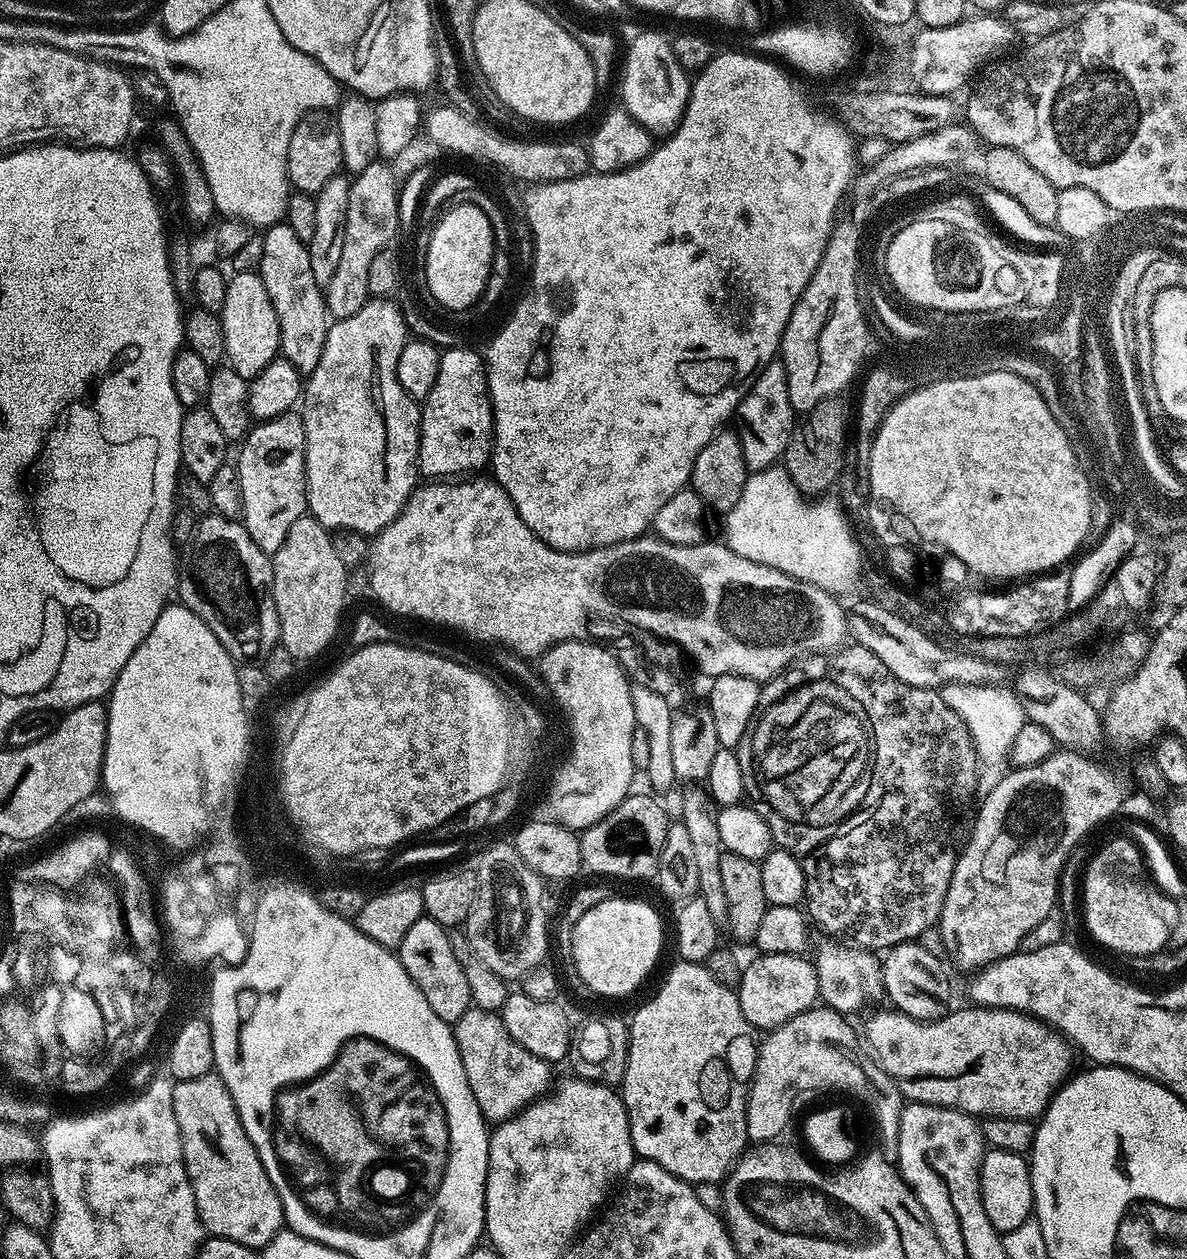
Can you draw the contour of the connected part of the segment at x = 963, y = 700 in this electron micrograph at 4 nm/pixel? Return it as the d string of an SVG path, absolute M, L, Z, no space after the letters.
M989 686L952 690L947 693L946 699L958 714L958 718L966 722L966 730L970 730L970 738L976 747L979 763L1007 765L1015 739L1018 738L1018 732L1026 723L1024 701L1019 695L1013 689L1011 692L1008 686Z

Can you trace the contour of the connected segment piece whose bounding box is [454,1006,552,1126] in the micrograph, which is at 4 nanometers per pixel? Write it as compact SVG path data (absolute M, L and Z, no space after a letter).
M470 1007L454 1026L458 1054L462 1058L462 1066L466 1070L466 1082L470 1082L470 1090L474 1094L474 1102L478 1102L478 1110L489 1125L499 1126L507 1120L519 1115L524 1108L541 1099L549 1091L548 1083L552 1080L549 1061L530 1054L510 1034L504 1025L503 1015L487 1012L478 1007Z

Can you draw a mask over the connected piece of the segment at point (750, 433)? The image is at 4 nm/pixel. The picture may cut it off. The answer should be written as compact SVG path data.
M773 358L761 367L747 385L744 397L741 398L734 413L734 431L740 437L742 454L746 458L746 466L749 470L771 468L783 457L788 439L794 431L792 419L794 413L784 361Z

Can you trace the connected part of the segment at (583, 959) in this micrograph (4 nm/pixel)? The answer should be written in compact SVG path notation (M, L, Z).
M609 898L593 904L592 907L586 910L586 914L582 914L582 918L578 918L576 924L571 925L570 931L572 933L572 953L574 954L574 966L578 970L578 974L582 978L585 989L590 993L597 992L600 996L628 996L648 975L652 972L652 967L656 964L656 959L660 956L660 951L664 948L664 924L660 921L660 916L647 904L644 900L615 900Z

